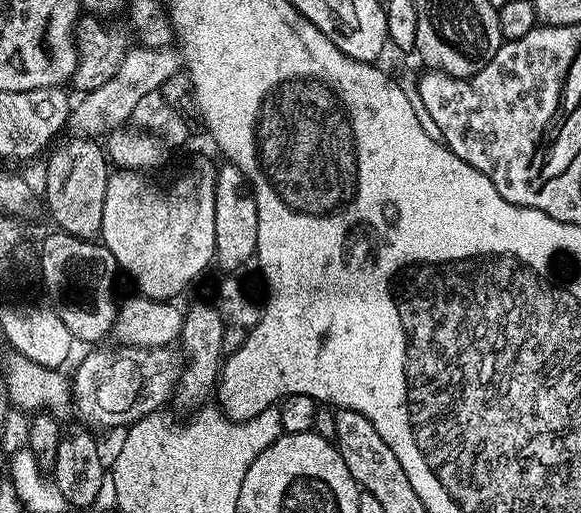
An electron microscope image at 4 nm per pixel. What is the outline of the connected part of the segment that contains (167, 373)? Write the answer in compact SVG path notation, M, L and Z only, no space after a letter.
M118 344L116 348L97 349L78 363L77 370L71 373L71 405L74 410L77 408L79 420L121 431L139 419L164 410L165 400L172 398L178 388L183 357L173 347L140 349Z

